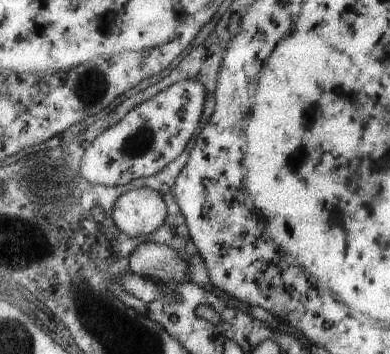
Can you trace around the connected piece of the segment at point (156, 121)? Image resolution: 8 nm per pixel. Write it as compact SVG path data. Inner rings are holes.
M184 79L184 81L176 81L174 85L162 89L154 97L150 97L144 103L130 109L116 125L108 127L104 133L100 133L86 147L86 151L80 159L80 177L88 181L89 184L121 186L133 179L154 175L184 151L186 143L190 141L190 137L192 137L192 133L198 125L198 119L200 119L200 113L202 113L202 103L204 103L204 87L198 81Z

